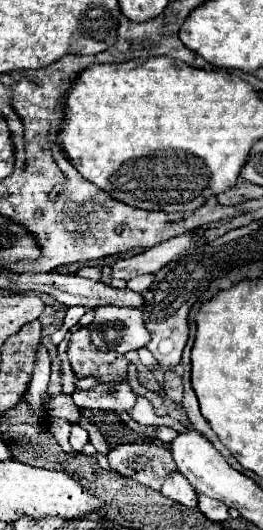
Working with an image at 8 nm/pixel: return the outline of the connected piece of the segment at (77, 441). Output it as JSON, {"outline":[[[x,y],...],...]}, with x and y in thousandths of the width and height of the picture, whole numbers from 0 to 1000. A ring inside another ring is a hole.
{"outline":[[[293,798],[270,802],[270,843],[278,843],[285,851],[308,851],[331,832],[338,832],[331,813],[323,813],[308,802],[293,802]]]}

